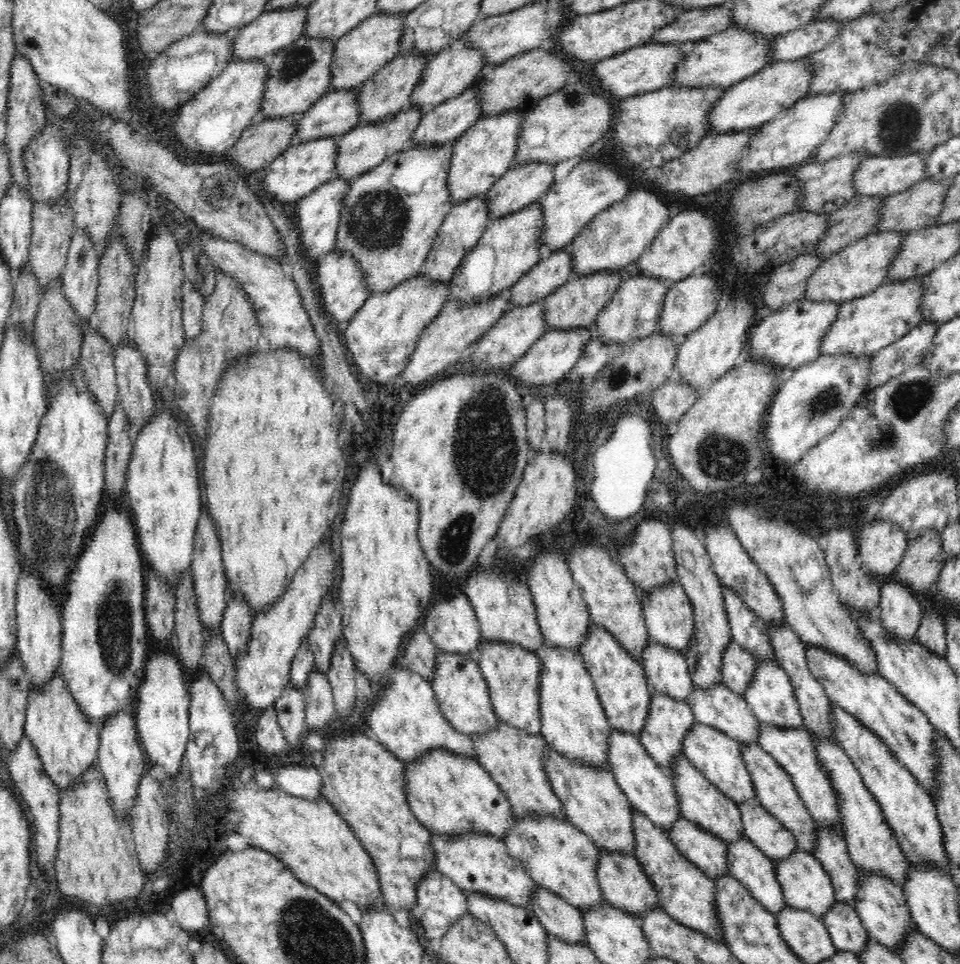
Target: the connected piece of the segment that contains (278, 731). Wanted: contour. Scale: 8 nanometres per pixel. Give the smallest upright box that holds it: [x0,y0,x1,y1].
[256,705,289,756]

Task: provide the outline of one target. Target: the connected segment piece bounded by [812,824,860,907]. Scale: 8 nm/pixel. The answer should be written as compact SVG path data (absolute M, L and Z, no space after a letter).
M817 824L816 838L817 846L812 856L822 863L832 879L837 902L854 907L856 890L860 888L860 871L848 853L844 836Z

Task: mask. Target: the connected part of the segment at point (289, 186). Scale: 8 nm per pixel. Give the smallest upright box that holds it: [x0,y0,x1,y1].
[262,138,337,204]

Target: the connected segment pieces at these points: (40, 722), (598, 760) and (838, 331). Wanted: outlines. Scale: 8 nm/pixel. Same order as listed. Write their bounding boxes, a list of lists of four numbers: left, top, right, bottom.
[[24,674,100,793],[534,646,613,768],[821,276,924,356]]

